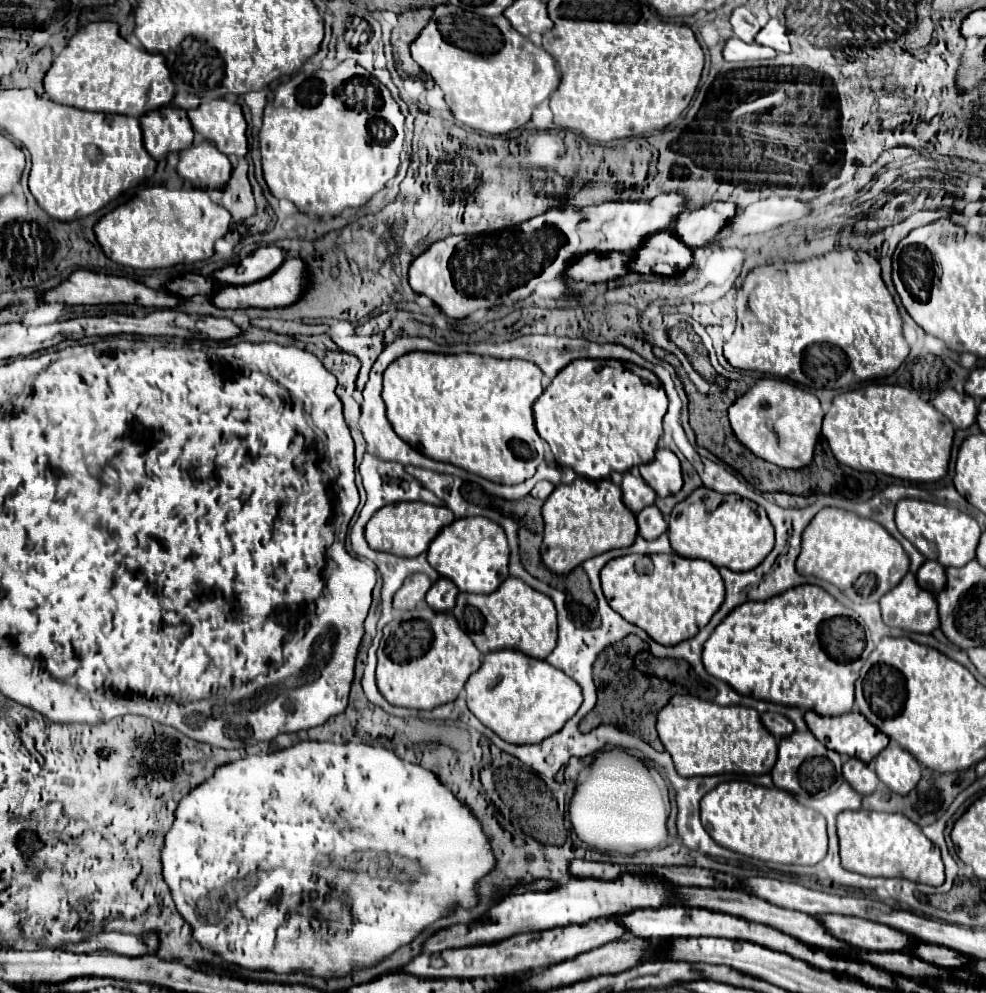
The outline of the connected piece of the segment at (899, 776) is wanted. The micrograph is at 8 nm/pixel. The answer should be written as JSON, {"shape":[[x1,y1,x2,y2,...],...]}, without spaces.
{"shape":[[891,741,873,759,873,769,875,769,877,777,899,795,909,793,921,779,919,761,909,751,901,749,897,745,897,741]]}

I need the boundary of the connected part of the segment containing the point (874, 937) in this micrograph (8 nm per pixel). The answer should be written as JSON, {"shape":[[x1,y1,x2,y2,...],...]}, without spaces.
{"shape":[[815,915,815,919,825,927,827,933,841,939,855,949,865,951,907,951,909,945,915,943,913,937,891,929,881,923,873,923,859,917,845,917,845,915]]}

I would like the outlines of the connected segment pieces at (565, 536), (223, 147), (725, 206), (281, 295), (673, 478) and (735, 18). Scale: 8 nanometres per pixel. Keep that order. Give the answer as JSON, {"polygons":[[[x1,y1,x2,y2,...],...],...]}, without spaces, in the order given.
{"polygons":[[[577,477,569,485,561,483,547,497,541,511,545,519,541,557,547,569,551,569,553,573,567,575,585,559,609,549,629,547,637,537,637,519,623,505,621,489,611,483,611,479,591,481,585,477]],[[213,99,211,103,201,103,199,107,187,111,191,125,207,141,225,155,245,157,247,153,247,123,237,103,225,99]],[[711,201,699,209,685,209,677,215,673,235,691,249,701,247,735,215,735,211,735,203,729,201]],[[289,255,281,267,271,273,269,277,249,283,249,285,225,285,219,287,217,293,211,297,211,303,219,309,247,309,247,307,263,307,263,309,271,309,271,307,285,307,291,305,299,299,301,289,305,289,305,263,297,261,297,257]],[[657,449,655,459,647,465,641,465,639,471,641,471,641,477,655,489,659,497,675,495,683,485,679,459,669,449]],[[737,7,731,15,731,25,733,25,733,35,745,43,751,43,755,39,757,31,761,29,761,25,757,23,757,19,749,11,749,7]]]}

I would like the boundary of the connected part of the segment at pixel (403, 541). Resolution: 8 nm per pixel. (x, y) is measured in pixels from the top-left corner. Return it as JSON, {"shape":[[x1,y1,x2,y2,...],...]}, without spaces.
{"shape":[[393,503,381,507,365,525,365,539,371,549,385,551,401,557,415,557,427,551,429,543,437,537,437,533,453,523,455,517,447,507,437,507,429,503]]}

